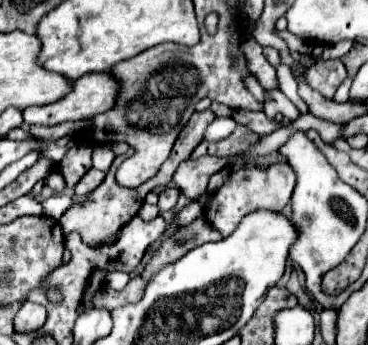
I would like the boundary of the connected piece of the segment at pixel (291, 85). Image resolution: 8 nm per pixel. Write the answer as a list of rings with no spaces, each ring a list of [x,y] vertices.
[[[280,64],[275,67],[279,80],[279,89],[295,104],[301,114],[308,113],[308,107],[298,95],[298,86],[289,68]]]

